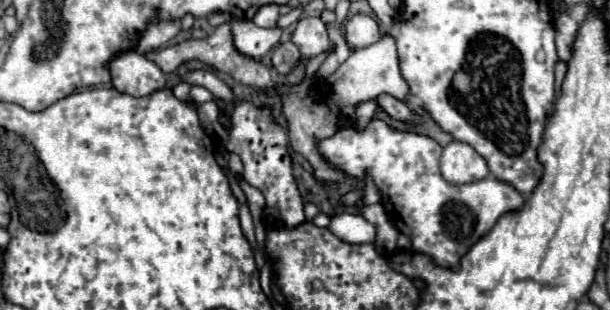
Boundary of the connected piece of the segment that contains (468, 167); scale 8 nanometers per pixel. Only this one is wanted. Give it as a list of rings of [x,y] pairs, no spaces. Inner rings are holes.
[[[452,141],[442,151],[440,171],[448,183],[464,185],[484,179],[488,175],[488,165],[470,145]]]

